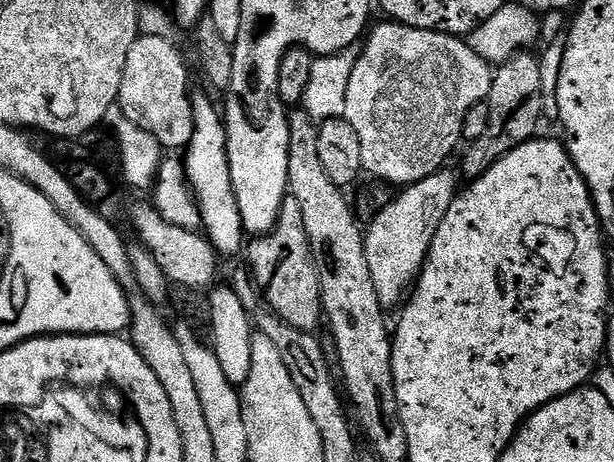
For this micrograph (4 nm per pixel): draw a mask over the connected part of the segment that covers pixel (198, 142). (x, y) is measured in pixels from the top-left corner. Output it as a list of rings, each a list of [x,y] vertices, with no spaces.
[[[196,96],[193,108],[195,110],[195,129],[192,131],[191,141],[185,146],[187,182],[191,185],[191,192],[195,194],[199,203],[199,211],[203,214],[202,228],[205,230],[207,240],[215,248],[216,253],[227,258],[233,256],[239,248],[240,252],[245,245],[243,220],[239,214],[233,183],[229,175],[227,126],[220,110],[218,113],[211,106],[209,98]]]

